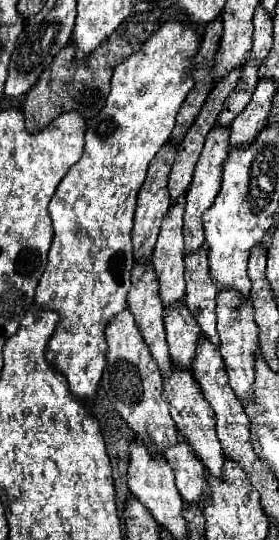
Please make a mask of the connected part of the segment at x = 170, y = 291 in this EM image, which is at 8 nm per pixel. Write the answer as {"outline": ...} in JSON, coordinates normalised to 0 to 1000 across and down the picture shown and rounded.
{"outline":[[[659,361],[602,387],[581,424],[545,469],[545,487],[573,520],[573,550],[588,569],[659,554],[659,439],[652,439],[652,398]]]}

